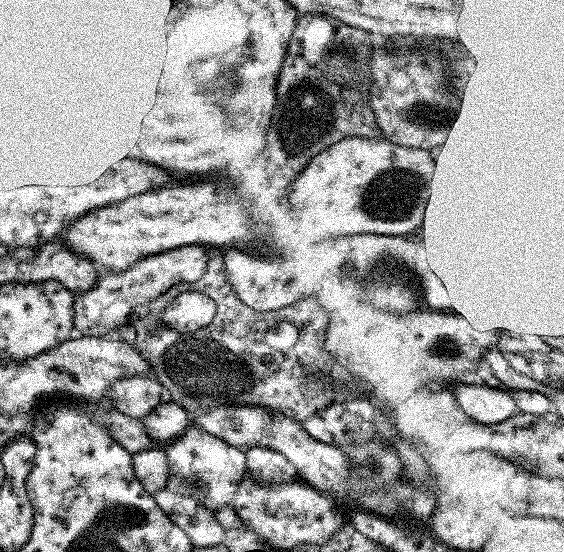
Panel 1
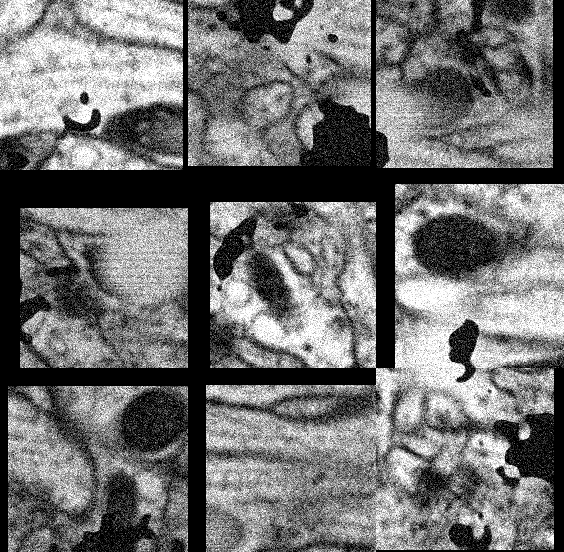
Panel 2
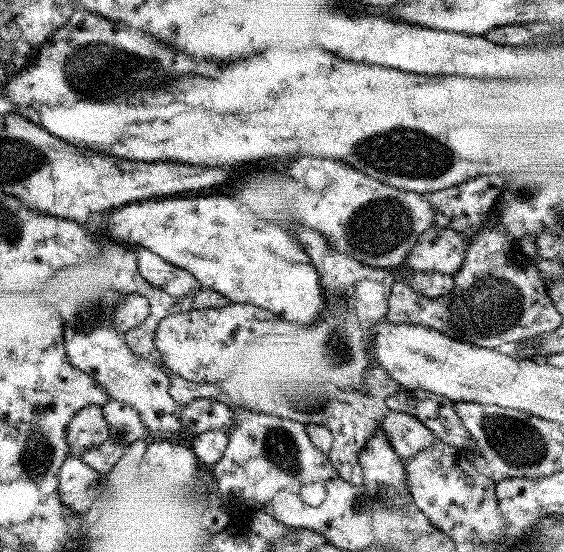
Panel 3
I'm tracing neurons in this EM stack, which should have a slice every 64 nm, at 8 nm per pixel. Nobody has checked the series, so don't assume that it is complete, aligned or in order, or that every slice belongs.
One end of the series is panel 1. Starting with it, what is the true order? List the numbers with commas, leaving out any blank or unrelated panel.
1, 2, 3

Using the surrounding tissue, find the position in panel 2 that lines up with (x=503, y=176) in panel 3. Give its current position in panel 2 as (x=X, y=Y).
(x=292, y=550)

